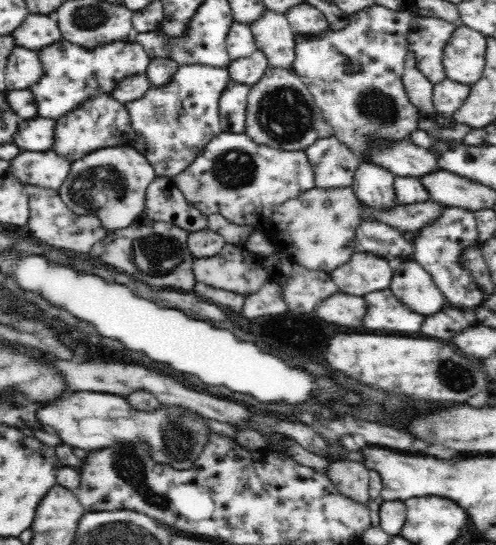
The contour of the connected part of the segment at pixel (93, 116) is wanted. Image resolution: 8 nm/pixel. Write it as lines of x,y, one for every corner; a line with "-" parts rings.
99,95
81,102
81,110
75,108
57,120
55,128
55,144
53,150
65,159
73,162
85,156
85,154
114,146
129,144
135,138
135,131
132,128
132,121
126,104
123,104
111,95

